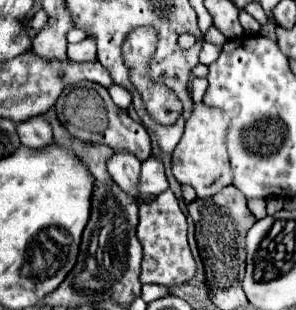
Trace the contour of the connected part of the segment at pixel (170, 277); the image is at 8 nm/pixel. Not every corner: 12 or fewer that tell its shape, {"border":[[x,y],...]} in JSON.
{"border":[[171,190],[139,204],[141,284],[195,276],[187,218]]}

